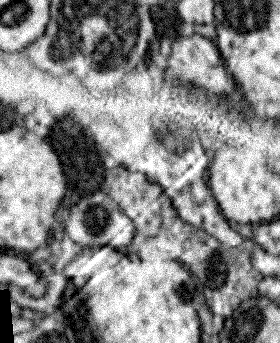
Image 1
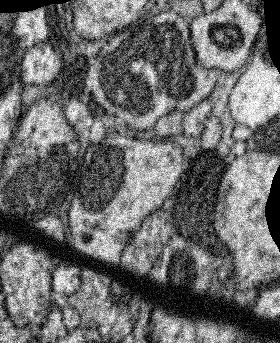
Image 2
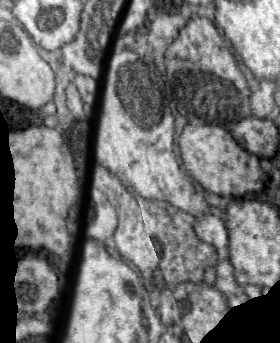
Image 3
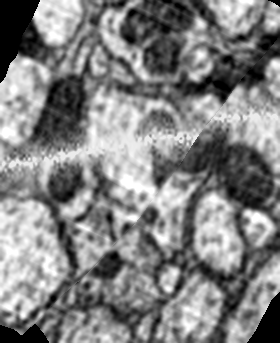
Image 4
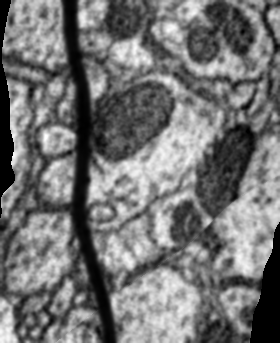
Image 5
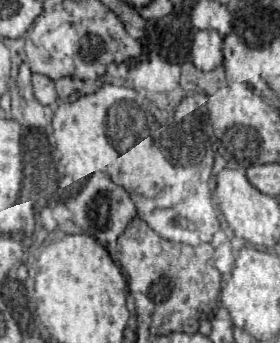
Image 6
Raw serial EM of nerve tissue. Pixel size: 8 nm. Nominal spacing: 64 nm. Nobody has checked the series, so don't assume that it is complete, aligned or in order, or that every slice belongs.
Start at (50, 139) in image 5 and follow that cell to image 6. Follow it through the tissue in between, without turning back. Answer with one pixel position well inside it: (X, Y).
(273, 180)

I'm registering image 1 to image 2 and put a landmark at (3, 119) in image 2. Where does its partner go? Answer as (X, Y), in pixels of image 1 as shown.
(234, 47)

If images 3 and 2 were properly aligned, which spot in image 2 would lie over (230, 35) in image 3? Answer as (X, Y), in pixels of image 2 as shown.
(5, 136)

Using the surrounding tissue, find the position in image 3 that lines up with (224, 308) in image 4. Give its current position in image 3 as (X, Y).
(279, 221)

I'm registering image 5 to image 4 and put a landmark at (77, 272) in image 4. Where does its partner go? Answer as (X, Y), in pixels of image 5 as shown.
(118, 276)

